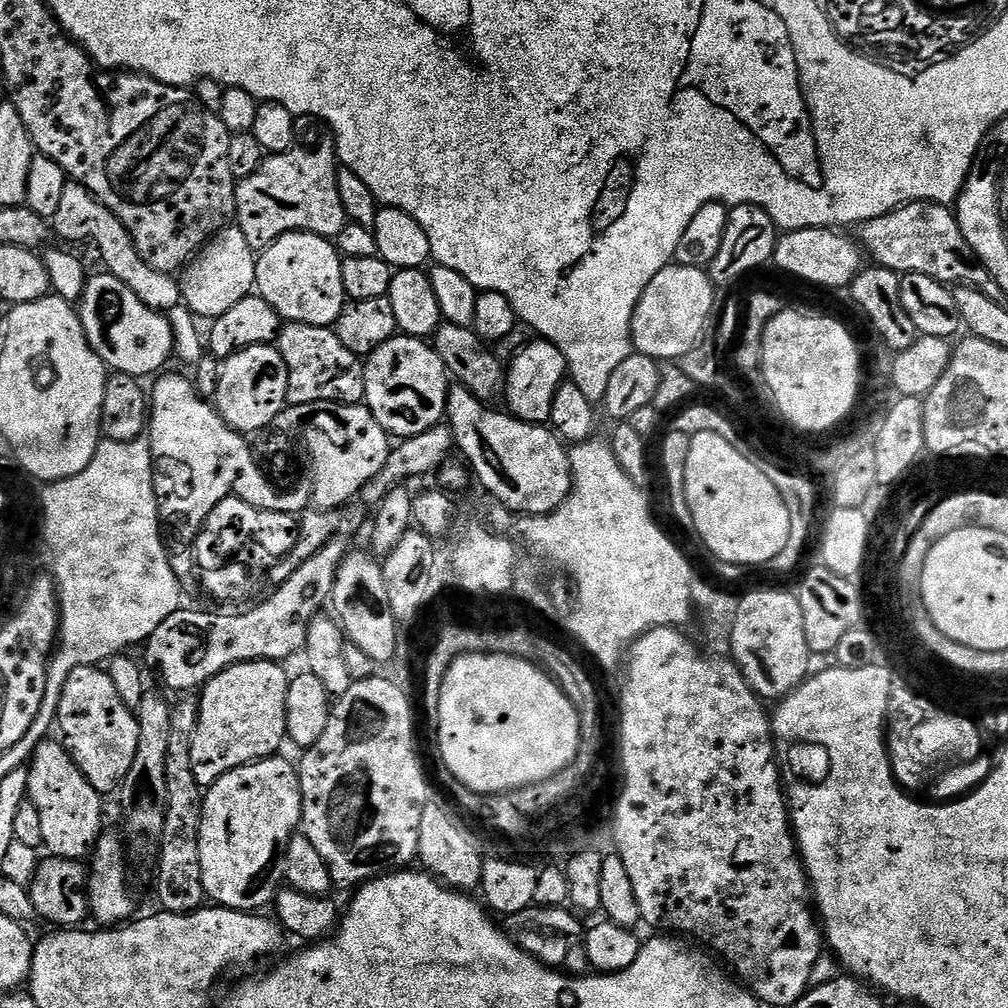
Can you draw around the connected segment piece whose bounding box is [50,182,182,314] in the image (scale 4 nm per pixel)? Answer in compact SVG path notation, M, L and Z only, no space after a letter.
M69 182L66 190L62 190L58 214L50 217L50 224L55 235L57 232L64 240L93 240L110 275L134 290L134 294L138 294L138 298L142 298L142 302L156 312L166 314L182 303L179 279L167 272L154 270L154 266L147 264L138 254L126 226L122 226L120 219L81 184Z

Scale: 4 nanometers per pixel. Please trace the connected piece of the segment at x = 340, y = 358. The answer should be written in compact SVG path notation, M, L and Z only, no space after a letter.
M285 323L280 329L278 347L286 362L288 371L288 404L359 404L363 401L366 382L364 381L365 361L356 356L342 342L338 342L332 328L319 328L309 324Z

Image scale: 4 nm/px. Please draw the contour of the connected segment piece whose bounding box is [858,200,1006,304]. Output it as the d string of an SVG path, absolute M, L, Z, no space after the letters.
M925 200L903 204L890 214L882 214L882 218L867 220L859 225L858 232L858 243L867 255L868 252L872 255L873 265L897 274L926 274L926 278L934 278L939 284L953 289L973 288L994 302L1005 303L1006 293L966 242L956 221L956 213L949 205Z

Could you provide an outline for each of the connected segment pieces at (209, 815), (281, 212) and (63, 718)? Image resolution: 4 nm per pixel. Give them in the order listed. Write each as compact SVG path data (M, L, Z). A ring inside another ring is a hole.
M283 755L269 756L255 764L222 774L204 794L202 826L198 834L198 858L202 862L202 886L205 897L213 905L232 908L236 912L264 910L273 903L282 887L282 853L289 839L297 835L302 821L302 790L295 763L283 760Z
M331 143L320 144L316 152L312 148L293 146L285 152L269 155L246 179L236 185L235 223L242 230L246 242L250 242L253 250L263 250L287 232L313 232L319 236L334 238L345 226L346 217L342 198L338 198L338 182L336 170L338 157Z
M82 666L66 678L56 722L58 732L64 735L63 746L78 770L82 770L86 782L101 794L115 793L124 783L126 774L130 774L134 754L138 754L138 722L135 711L122 702L103 667Z

